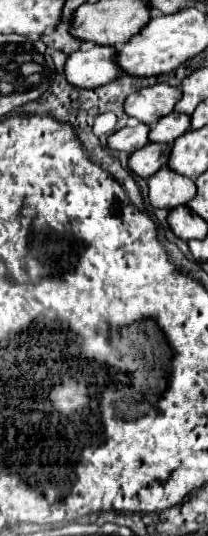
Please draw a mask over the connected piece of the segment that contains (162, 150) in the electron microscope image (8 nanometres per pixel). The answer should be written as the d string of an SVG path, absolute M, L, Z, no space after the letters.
M148 143L142 149L132 153L128 167L136 175L148 179L154 173L158 173L164 165L168 165L168 157L170 157L170 145L168 143Z

